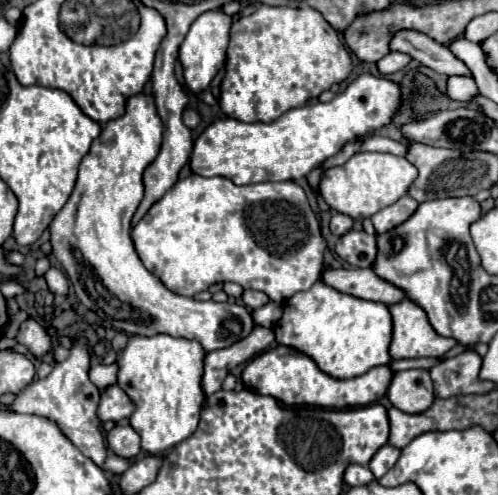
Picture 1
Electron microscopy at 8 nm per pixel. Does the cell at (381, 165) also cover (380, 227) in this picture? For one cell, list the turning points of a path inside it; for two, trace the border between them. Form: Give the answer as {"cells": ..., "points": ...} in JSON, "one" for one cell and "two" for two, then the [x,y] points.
{"cells":"two","points":[[370,218],[377,211],[392,205],[403,195],[408,194]]}

